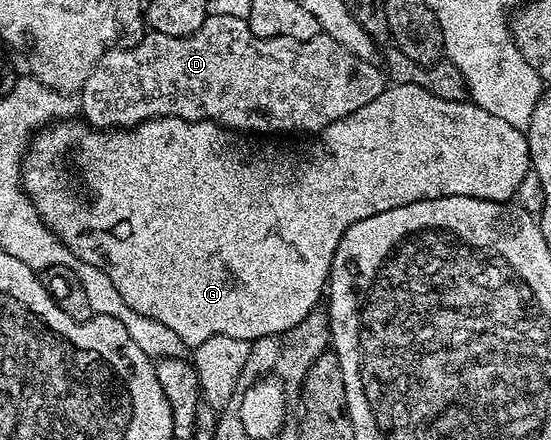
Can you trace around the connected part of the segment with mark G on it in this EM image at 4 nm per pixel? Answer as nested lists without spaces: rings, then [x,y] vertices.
[[[392,83],[384,87],[381,95],[373,98],[373,102],[361,106],[361,110],[314,133],[308,139],[311,140],[308,144],[299,144],[291,149],[282,148],[279,144],[263,144],[254,152],[243,141],[246,139],[211,120],[158,116],[152,120],[142,120],[134,128],[108,130],[92,128],[82,118],[67,119],[56,119],[32,135],[21,165],[23,193],[31,199],[45,226],[49,226],[53,235],[65,242],[65,246],[69,246],[69,250],[73,250],[81,262],[89,262],[89,266],[97,266],[109,274],[109,282],[117,286],[117,294],[121,294],[121,298],[125,298],[125,302],[129,302],[137,314],[145,314],[145,318],[153,318],[169,326],[169,330],[181,338],[184,346],[198,346],[214,336],[252,341],[297,326],[309,313],[320,307],[319,299],[322,296],[324,299],[329,284],[333,254],[337,254],[337,246],[345,230],[361,222],[361,218],[373,218],[373,214],[381,214],[397,206],[409,206],[419,200],[442,196],[468,196],[507,202],[521,186],[521,178],[525,178],[525,174],[531,171],[527,137],[517,126],[509,126],[509,122],[489,114],[489,110],[481,110],[481,106],[467,100],[437,98],[437,94],[429,94],[429,90],[412,84]]]

